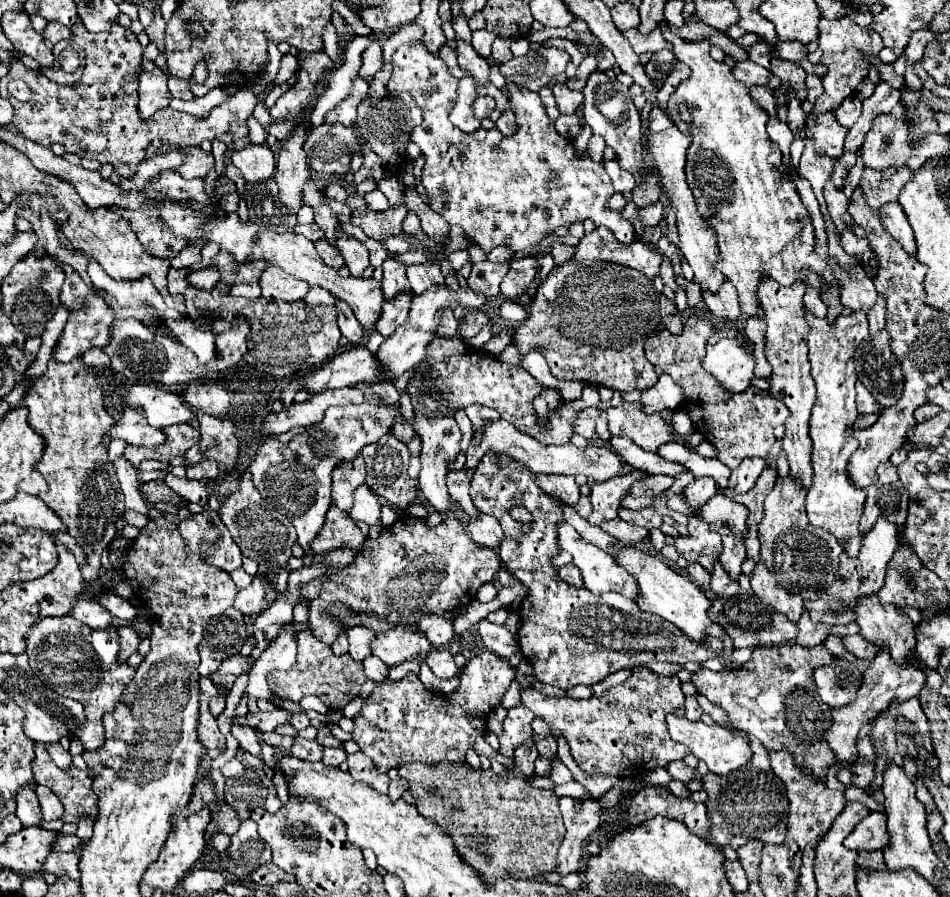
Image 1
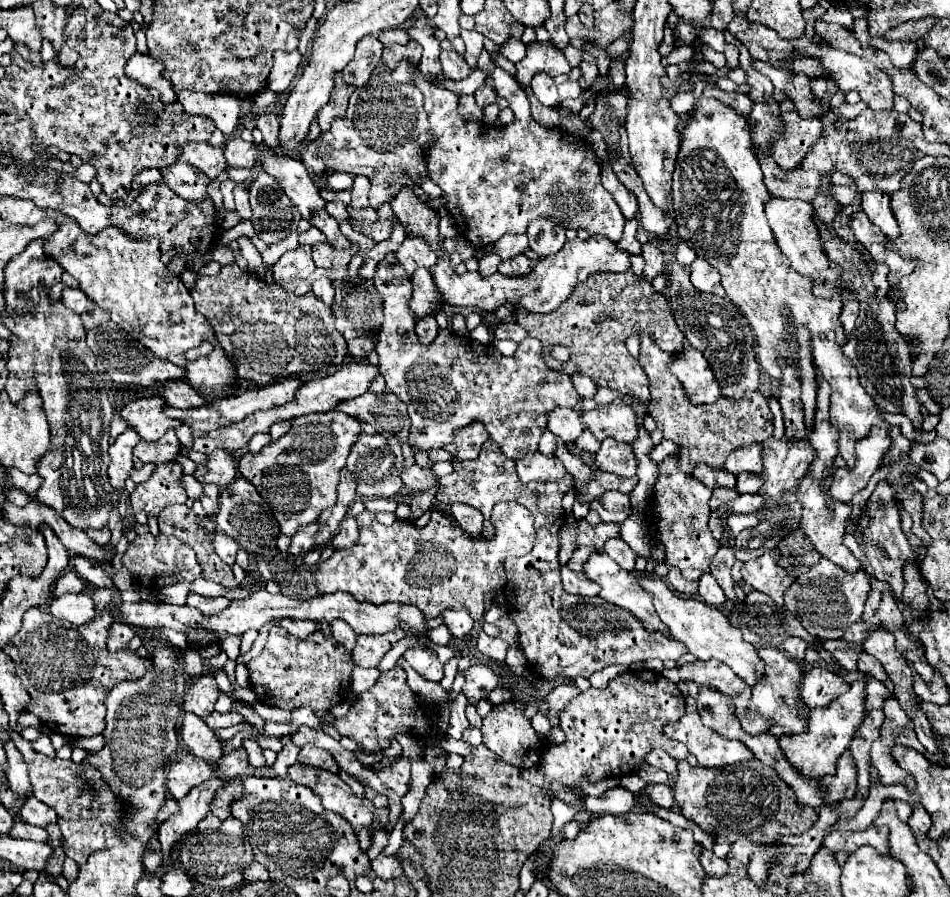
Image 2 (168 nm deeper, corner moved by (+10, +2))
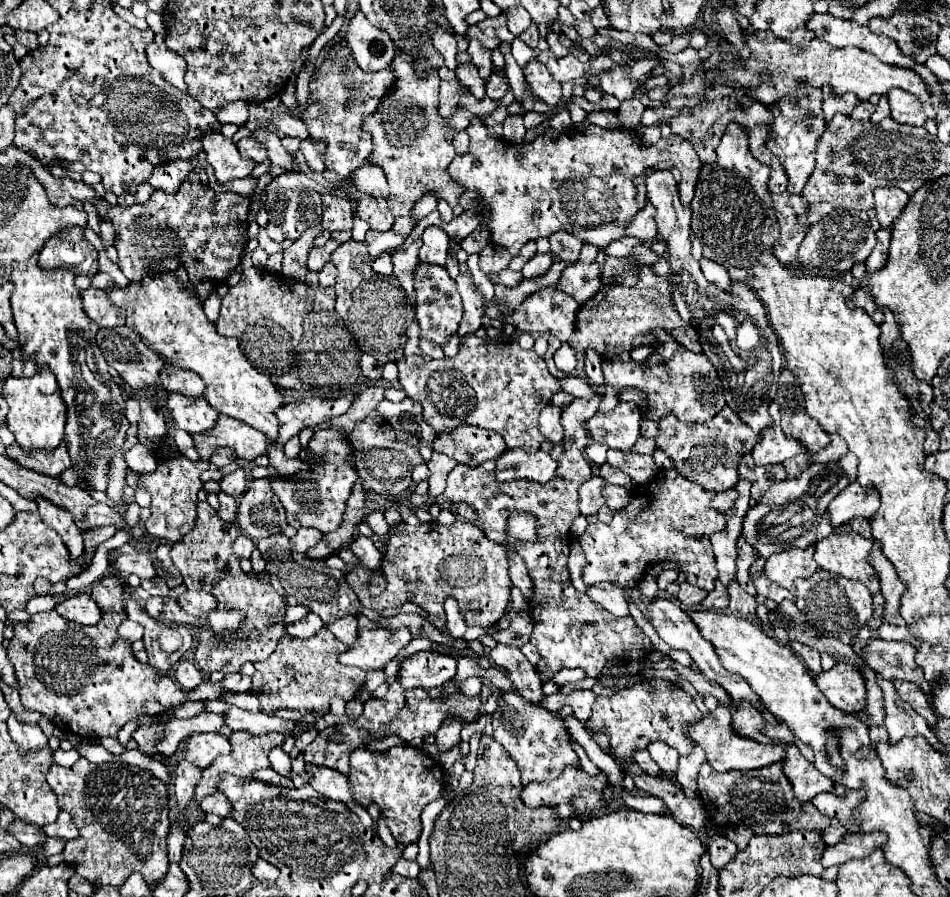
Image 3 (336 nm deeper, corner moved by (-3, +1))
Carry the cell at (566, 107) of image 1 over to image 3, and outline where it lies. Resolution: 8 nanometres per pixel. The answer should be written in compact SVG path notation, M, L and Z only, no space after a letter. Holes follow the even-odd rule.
M531 60L525 68L525 76L537 98L545 100L549 106L557 106L561 102L561 84L553 80L553 76L543 64L539 64L537 60Z

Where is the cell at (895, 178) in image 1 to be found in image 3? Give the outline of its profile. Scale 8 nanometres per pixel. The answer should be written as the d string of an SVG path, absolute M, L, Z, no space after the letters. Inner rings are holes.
M733 92L733 94L729 94L725 98L719 98L719 100L713 100L713 102L701 102L697 106L693 106L693 108L683 108L679 116L675 116L675 118L669 120L669 126L671 126L673 134L677 134L677 136L681 136L681 138L685 138L685 140L689 140L693 144L693 148L699 154L701 162L713 164L715 162L715 154L713 152L715 152L715 146L719 144L719 138L723 136L723 130L725 130L727 122L739 122L741 126L749 128L749 150L751 150L751 154L759 162L765 162L765 164L771 166L769 192L783 194L787 190L789 178L787 178L787 172L785 172L783 164L765 146L765 142L769 138L769 128L771 128L771 122L773 122L773 112L765 104L761 104L761 102L745 96L741 92Z

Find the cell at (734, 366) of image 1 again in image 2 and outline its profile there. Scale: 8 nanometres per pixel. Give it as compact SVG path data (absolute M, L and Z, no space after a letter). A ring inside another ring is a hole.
M686 349L674 361L670 361L670 371L676 375L676 379L686 389L686 397L694 405L702 403L714 403L720 399L720 385L712 375L712 369L704 355L698 349Z

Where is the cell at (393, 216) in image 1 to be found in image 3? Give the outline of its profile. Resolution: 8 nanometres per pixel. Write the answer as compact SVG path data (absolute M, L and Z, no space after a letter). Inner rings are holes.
M369 230L367 236L365 236L365 242L367 242L369 254L371 254L371 258L373 258L373 256L383 254L387 248L399 248L399 246L405 242L405 236L395 234L393 230L387 230L387 232Z

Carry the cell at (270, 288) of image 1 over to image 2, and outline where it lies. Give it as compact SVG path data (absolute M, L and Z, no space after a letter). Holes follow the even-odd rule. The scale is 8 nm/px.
M298 247L294 251L286 251L278 263L274 265L274 281L284 291L294 291L294 283L298 279L306 279L316 269L312 261L312 247Z

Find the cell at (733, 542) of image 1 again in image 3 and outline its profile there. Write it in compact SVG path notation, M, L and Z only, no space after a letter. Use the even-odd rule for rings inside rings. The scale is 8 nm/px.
M733 580L729 584L729 612L733 614L739 614L739 616L745 616L745 618L751 618L755 616L755 608L757 608L757 602L751 594L747 594L737 580Z

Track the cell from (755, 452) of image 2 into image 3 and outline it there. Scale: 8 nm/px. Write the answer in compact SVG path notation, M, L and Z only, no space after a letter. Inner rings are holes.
M772 400L768 411L772 412L774 420L773 426L763 430L763 440L761 440L759 444L755 444L755 448L751 450L753 462L755 462L757 466L781 464L783 460L795 458L797 454L803 452L803 446L799 446L799 442L795 442L793 438L787 438L787 436L783 434L779 421L779 403Z

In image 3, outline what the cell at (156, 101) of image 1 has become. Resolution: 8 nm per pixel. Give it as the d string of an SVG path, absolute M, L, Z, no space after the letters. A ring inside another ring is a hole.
M149 44L147 60L169 84L173 84L175 88L185 92L185 82L183 82L185 60L177 52L169 50L165 44Z

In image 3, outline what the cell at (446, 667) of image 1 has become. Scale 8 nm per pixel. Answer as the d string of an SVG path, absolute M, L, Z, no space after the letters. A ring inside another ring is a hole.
M417 652L407 658L399 672L403 688L435 688L455 676L457 660L439 652Z

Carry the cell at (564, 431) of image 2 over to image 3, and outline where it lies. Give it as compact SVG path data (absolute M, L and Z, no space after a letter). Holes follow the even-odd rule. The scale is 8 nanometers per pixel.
M547 404L543 408L543 414L539 416L539 428L543 430L545 438L551 442L563 440L563 426L561 426L561 408Z

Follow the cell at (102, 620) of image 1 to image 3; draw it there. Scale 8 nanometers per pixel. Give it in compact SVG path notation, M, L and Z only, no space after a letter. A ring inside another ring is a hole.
M79 592L55 606L55 610L77 624L97 624L101 620L101 610L97 602L87 592Z

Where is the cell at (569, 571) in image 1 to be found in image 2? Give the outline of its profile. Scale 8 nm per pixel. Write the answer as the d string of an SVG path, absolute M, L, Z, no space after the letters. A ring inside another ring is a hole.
M562 567L562 583L564 589L572 595L584 595L584 597L598 595L598 587L594 585L594 581L590 581L582 573L572 573L568 567Z

